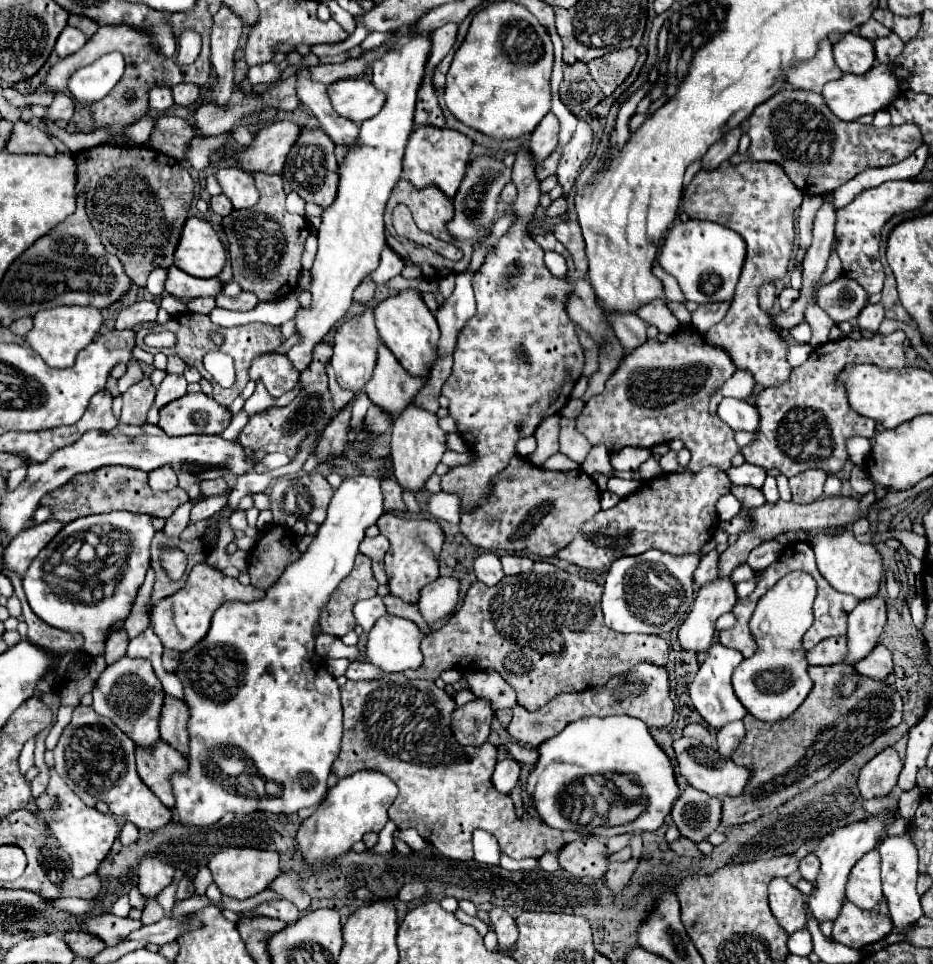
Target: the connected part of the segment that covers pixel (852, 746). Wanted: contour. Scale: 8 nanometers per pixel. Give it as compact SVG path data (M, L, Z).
M843 663L829 667L809 667L813 689L793 715L775 723L759 721L753 715L743 719L745 737L733 751L731 759L739 765L753 765L753 773L743 795L735 799L723 799L719 831L755 821L761 815L775 811L781 803L793 799L799 791L819 783L821 779L827 779L827 775L831 775L841 763L851 759L865 745L873 743L875 737L901 723L901 697L895 687L889 687L883 681L861 677L857 691L839 701L839 695L833 695L833 687L843 675L851 673L851 667Z

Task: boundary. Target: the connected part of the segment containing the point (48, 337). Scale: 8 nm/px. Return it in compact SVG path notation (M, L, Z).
M53 307L53 309L43 309L33 317L35 325L25 337L29 347L37 351L43 361L49 367L71 367L75 363L75 357L81 349L85 349L99 333L101 329L101 311L95 307Z

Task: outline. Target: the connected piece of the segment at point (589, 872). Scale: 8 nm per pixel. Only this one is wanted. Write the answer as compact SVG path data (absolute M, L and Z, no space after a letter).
M599 837L571 841L565 849L559 851L557 857L561 867L575 877L583 877L583 875L599 877L599 875L605 875L609 867L609 857Z

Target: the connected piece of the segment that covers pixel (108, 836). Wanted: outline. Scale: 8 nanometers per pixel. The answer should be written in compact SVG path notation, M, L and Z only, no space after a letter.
M51 769L51 781L47 791L35 801L37 815L49 825L47 837L55 839L55 845L63 849L71 857L71 873L75 877L85 877L97 871L99 863L107 857L117 833L119 825L111 815L99 813L95 807L87 807L69 787L59 779L57 771Z

